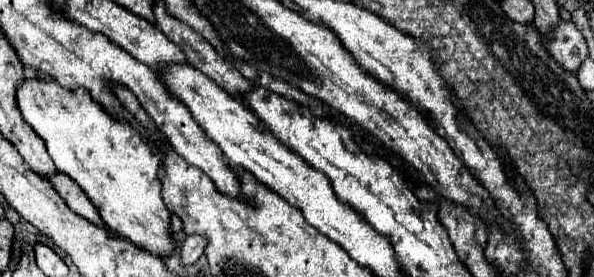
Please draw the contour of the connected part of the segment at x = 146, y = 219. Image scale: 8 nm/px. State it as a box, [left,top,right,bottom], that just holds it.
[16,76,174,256]

